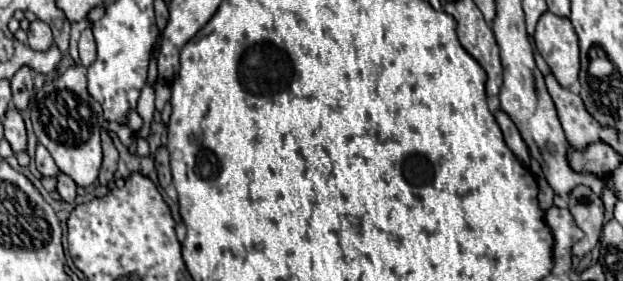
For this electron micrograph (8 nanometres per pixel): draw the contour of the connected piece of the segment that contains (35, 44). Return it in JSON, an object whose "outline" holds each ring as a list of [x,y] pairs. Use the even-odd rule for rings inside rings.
{"outline":[[[32,21],[28,29],[28,45],[34,51],[48,51],[54,45],[54,37],[50,27],[44,21]]]}

